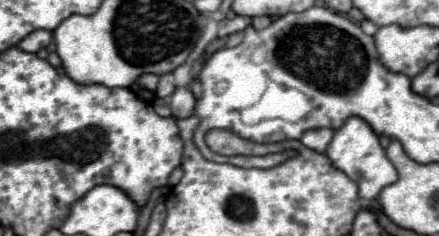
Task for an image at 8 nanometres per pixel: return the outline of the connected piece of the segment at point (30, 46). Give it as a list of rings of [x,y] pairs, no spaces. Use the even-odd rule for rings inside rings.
[[[33,31],[31,35],[27,35],[27,39],[23,39],[23,43],[19,43],[17,47],[27,51],[27,53],[37,53],[39,49],[47,47],[53,41],[53,33],[51,31]]]

